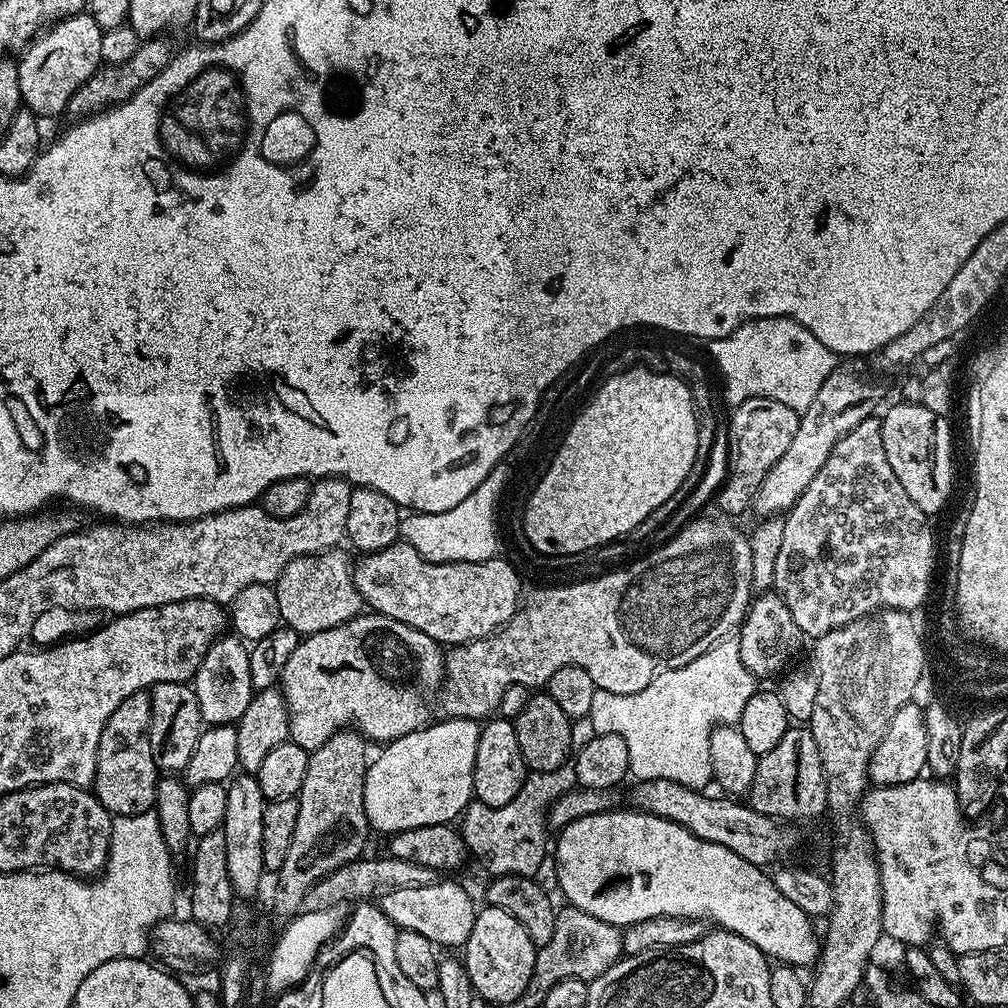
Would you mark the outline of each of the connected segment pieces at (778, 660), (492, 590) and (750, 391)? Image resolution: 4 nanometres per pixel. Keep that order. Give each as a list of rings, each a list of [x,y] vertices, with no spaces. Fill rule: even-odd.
[[[764,590],[749,604],[744,623],[738,629],[738,639],[742,662],[758,680],[764,680],[776,675],[779,677],[789,667],[788,662],[795,658],[800,648],[802,633],[783,598],[774,590]]]
[[[397,542],[377,552],[361,555],[359,559],[352,566],[352,581],[365,605],[371,611],[380,612],[398,622],[406,622],[406,626],[414,626],[414,630],[422,630],[422,634],[430,634],[430,638],[434,638],[441,646],[468,644],[483,636],[491,636],[508,623],[522,603],[520,576],[510,561],[501,558],[482,562],[431,564],[422,558],[422,554],[418,554],[418,550],[414,550],[414,546]]]
[[[785,316],[746,320],[730,335],[707,341],[706,348],[716,359],[716,364],[724,375],[724,388],[733,396],[733,401],[739,402],[755,396],[765,396],[774,398],[774,402],[782,402],[799,413],[803,413],[804,409],[810,406],[810,402],[814,402],[814,394],[818,394],[822,382],[826,382],[826,378],[830,378],[830,374],[838,366],[838,357],[835,352],[822,346],[822,342],[818,342],[818,338],[814,338],[814,334],[806,330],[806,326]]]

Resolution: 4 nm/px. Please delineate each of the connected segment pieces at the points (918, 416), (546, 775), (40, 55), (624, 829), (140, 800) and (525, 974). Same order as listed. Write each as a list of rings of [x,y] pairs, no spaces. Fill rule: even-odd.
[[[896,402],[896,405],[882,416],[882,446],[886,446],[886,458],[890,458],[890,466],[894,474],[898,474],[898,482],[902,482],[902,490],[910,494],[910,502],[918,506],[926,514],[940,512],[948,495],[952,492],[952,432],[948,429],[949,421],[942,416],[936,416],[924,408],[922,403],[905,404]]]
[[[568,759],[562,766],[555,767],[548,771],[529,771],[524,778],[521,790],[502,807],[486,806],[485,803],[474,800],[467,805],[463,812],[458,831],[467,845],[469,853],[482,856],[487,870],[492,876],[512,875],[512,876],[531,876],[542,866],[546,858],[546,848],[550,846],[550,836],[548,840],[547,814],[552,803],[562,794],[568,793],[572,788],[577,787],[577,766],[575,759]]]
[[[87,11],[78,12],[76,15],[68,16],[64,20],[58,20],[55,24],[45,28],[24,49],[18,60],[20,66],[18,86],[20,87],[20,99],[23,107],[29,108],[40,118],[56,116],[59,112],[63,113],[68,107],[74,90],[78,90],[78,86],[82,86],[82,82],[86,82],[86,78],[90,78],[90,74],[94,74],[96,69],[100,67],[103,37],[104,32],[98,26],[98,22],[94,22],[94,18],[88,15]]]
[[[620,811],[583,816],[559,829],[557,836],[560,837],[554,840],[556,880],[571,907],[586,910],[586,914],[594,914],[594,918],[602,918],[602,922],[617,926],[659,916],[689,916],[705,922],[713,920],[716,923],[713,925],[723,931],[738,934],[746,938],[746,942],[754,942],[765,956],[773,961],[780,960],[776,962],[781,965],[805,970],[819,961],[822,940],[818,928],[816,932],[812,925],[815,924],[813,917],[807,916],[802,906],[794,906],[794,902],[774,886],[771,875],[761,865],[746,862],[746,858],[738,858],[734,850],[706,842],[680,824],[658,818],[652,812]],[[604,876],[624,876],[624,884],[620,884],[616,892],[604,892]]]
[[[147,691],[135,692],[126,698],[110,714],[106,726],[102,726],[102,738],[98,738],[98,758],[96,759],[96,777],[92,779],[92,788],[98,802],[113,817],[133,816],[143,812],[151,812],[156,806],[156,782],[158,769],[154,762],[154,754],[150,750],[150,698]]]
[[[481,907],[476,913],[469,940],[462,947],[462,959],[477,997],[500,1006],[514,1002],[514,998],[526,990],[534,974],[536,949],[536,944],[530,942],[530,934],[522,930],[522,922],[518,922],[514,914],[506,914],[501,908]]]

